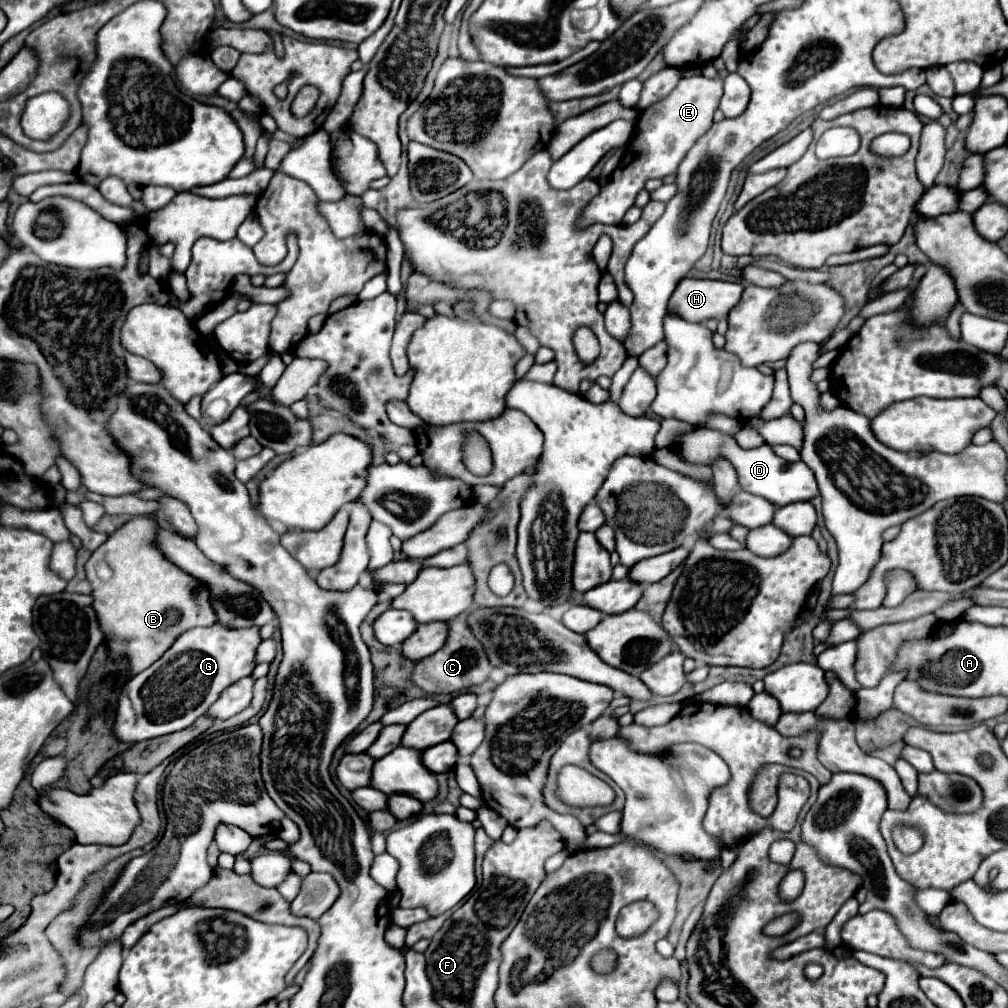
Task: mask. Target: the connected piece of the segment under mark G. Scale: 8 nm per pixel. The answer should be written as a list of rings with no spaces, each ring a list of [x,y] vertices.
[[[215,623],[211,627],[197,627],[185,631],[161,659],[157,659],[151,667],[147,667],[145,671],[137,673],[133,679],[127,681],[125,689],[119,695],[119,707],[111,733],[117,737],[117,741],[139,743],[145,739],[187,729],[217,701],[223,689],[251,675],[251,671],[255,669],[255,649],[259,643],[259,629],[227,629]]]

